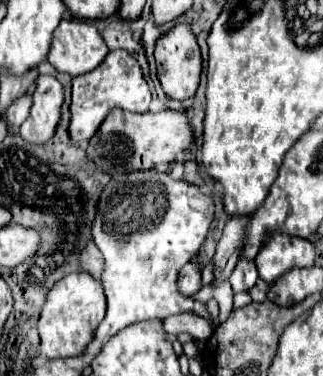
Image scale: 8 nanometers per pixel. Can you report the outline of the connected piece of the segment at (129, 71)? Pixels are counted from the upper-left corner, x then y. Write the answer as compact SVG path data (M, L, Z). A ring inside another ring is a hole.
M123 49L109 51L109 55L103 59L103 63L97 69L85 75L73 77L71 105L69 105L69 111L71 111L69 139L75 147L79 147L81 143L89 141L97 133L99 125L103 123L103 119L111 109L119 107L131 113L147 113L149 103L151 103L151 91L147 87L147 81L143 79L141 67L135 61L135 57Z

